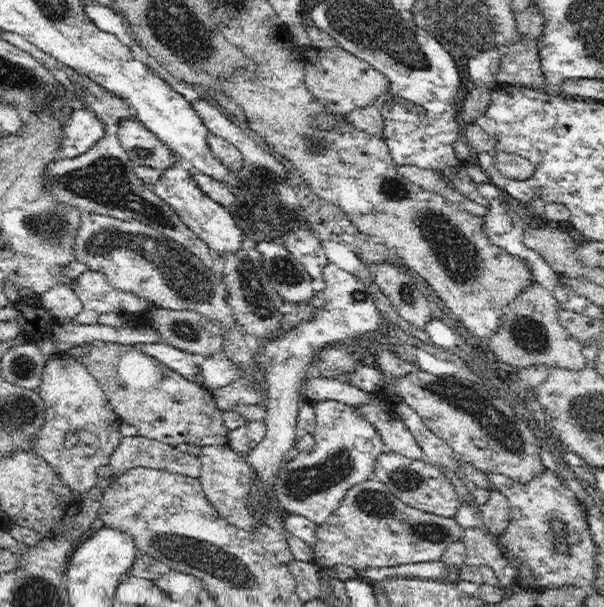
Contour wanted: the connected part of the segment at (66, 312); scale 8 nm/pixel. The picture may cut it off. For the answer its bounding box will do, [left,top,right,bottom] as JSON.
[35,287,82,323]

